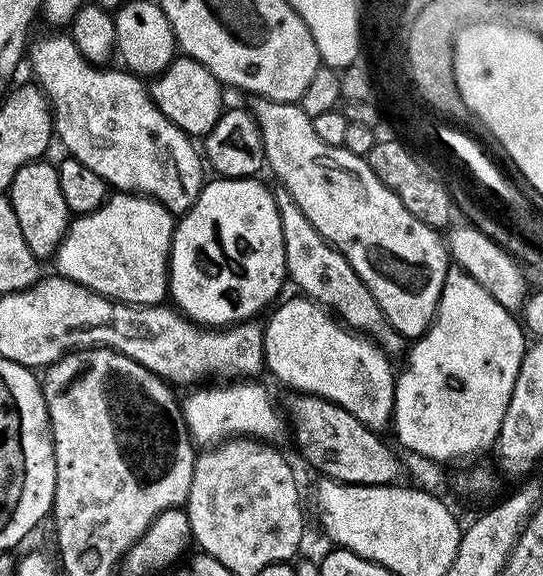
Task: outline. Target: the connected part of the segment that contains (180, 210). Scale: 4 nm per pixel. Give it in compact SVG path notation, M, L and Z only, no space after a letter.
M51 32L55 34L47 34L45 36L35 37L28 43L27 47L27 62L31 64L31 68L36 76L34 78L36 83L42 87L44 94L48 97L48 102L52 110L52 129L56 139L59 140L62 146L67 150L65 151L70 157L81 161L85 168L89 168L91 172L101 176L104 182L107 183L112 189L122 193L136 193L142 194L146 197L152 197L154 200L159 201L164 208L166 208L173 216L182 216L187 213L187 210L196 202L197 196L203 189L205 181L205 164L198 150L192 142L192 137L184 133L183 130L177 128L175 124L159 108L150 96L150 91L146 83L138 76L132 74L127 70L107 70L111 69L105 66L97 65L96 63L89 62L81 56L80 50L77 48L70 35L65 32Z

